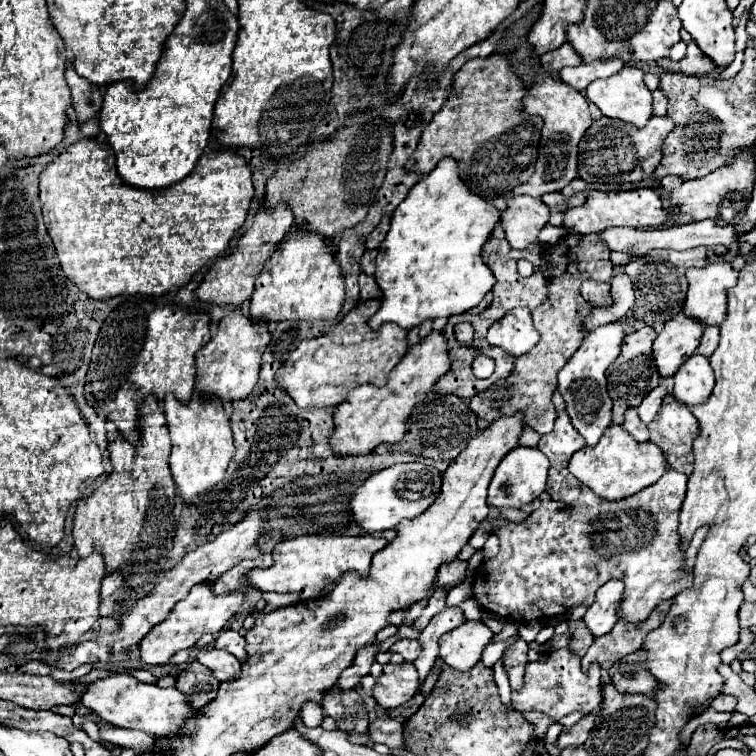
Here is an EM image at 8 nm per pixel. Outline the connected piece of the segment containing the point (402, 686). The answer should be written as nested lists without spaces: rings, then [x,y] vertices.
[[[405,662],[403,666],[385,664],[373,688],[373,698],[383,710],[391,710],[409,702],[417,692],[417,688],[419,678],[411,662]]]

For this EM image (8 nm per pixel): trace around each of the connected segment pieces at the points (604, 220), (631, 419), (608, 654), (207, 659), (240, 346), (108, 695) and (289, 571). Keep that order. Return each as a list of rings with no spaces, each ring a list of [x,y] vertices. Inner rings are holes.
[[[639,188],[639,190],[627,190],[627,192],[599,192],[589,190],[587,202],[577,208],[569,208],[563,218],[563,226],[567,232],[579,232],[579,234],[599,234],[611,226],[629,226],[629,228],[655,228],[665,224],[673,214],[661,208],[661,198],[657,190],[651,188]]]
[[[629,408],[629,410],[627,410],[623,428],[625,428],[637,442],[647,442],[647,440],[649,440],[649,430],[647,430],[647,426],[639,420],[639,414],[635,412],[635,408]]]
[[[665,600],[663,604],[659,604],[657,610],[651,614],[651,618],[639,626],[619,620],[611,632],[595,638],[595,642],[589,646],[587,654],[581,658],[581,668],[587,672],[589,666],[597,662],[601,668],[609,670],[623,656],[637,652],[645,642],[645,636],[651,630],[659,628],[659,624],[663,622],[663,616],[665,616],[669,604],[671,604],[671,600]]]
[[[217,648],[199,650],[197,662],[211,668],[211,672],[215,674],[217,680],[231,680],[241,672],[241,662],[233,654],[229,654],[225,650],[217,650]]]
[[[235,310],[221,318],[215,336],[197,352],[197,384],[199,392],[207,392],[209,398],[219,396],[223,402],[241,400],[251,394],[259,378],[261,356],[271,342],[267,322],[251,320],[251,314]]]
[[[111,674],[103,680],[87,684],[79,702],[91,708],[101,720],[117,728],[143,730],[151,736],[173,736],[195,714],[195,710],[185,702],[185,694],[179,692],[175,686],[159,688],[155,684],[143,684],[127,674]]]
[[[325,534],[293,536],[293,538],[281,540],[273,548],[273,566],[271,568],[251,568],[245,572],[245,578],[251,588],[261,590],[261,592],[279,592],[279,594],[297,592],[303,596],[303,600],[311,600],[311,598],[315,600],[329,582],[339,580],[347,570],[357,570],[361,576],[367,576],[373,554],[377,550],[381,550],[383,546],[385,546],[385,540],[379,536],[325,536]]]

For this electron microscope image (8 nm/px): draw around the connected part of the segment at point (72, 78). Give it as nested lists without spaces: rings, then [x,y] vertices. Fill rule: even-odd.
[[[71,62],[67,64],[65,80],[71,88],[71,100],[73,100],[73,110],[77,114],[77,120],[85,122],[85,120],[95,118],[101,108],[101,102],[103,102],[103,94],[99,90],[99,86],[91,84],[85,78],[79,78]]]

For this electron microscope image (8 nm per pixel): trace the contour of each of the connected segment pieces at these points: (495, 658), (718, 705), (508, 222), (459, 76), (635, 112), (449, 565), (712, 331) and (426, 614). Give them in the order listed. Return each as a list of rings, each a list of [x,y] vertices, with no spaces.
[[[513,636],[513,638],[509,638],[507,642],[505,642],[505,640],[501,640],[501,642],[491,642],[491,644],[486,646],[485,650],[483,650],[481,662],[483,662],[487,668],[491,668],[491,670],[493,670],[493,666],[503,658],[503,654],[505,654],[507,646],[509,646],[509,644],[513,644],[513,640],[515,640],[515,636]]]
[[[719,694],[719,696],[711,702],[711,706],[713,706],[715,710],[719,710],[719,712],[735,712],[735,704],[737,704],[737,698],[727,696],[727,694]]]
[[[531,196],[507,198],[507,210],[501,212],[501,226],[511,248],[523,250],[535,242],[539,230],[549,220],[549,208]]]
[[[489,56],[489,58],[473,58],[453,76],[451,94],[443,108],[433,116],[433,120],[425,126],[419,146],[405,164],[407,172],[429,174],[437,162],[445,156],[453,158],[459,166],[459,178],[467,184],[471,192],[483,196],[485,200],[493,200],[497,196],[507,196],[519,184],[525,184],[535,172],[537,146],[541,138],[543,120],[539,116],[529,116],[523,110],[523,96],[527,94],[523,82],[511,72],[511,66],[505,56]]]
[[[623,66],[615,76],[591,82],[587,86],[585,94],[603,112],[603,116],[617,118],[617,120],[623,120],[623,122],[631,122],[637,128],[643,128],[647,124],[647,120],[653,116],[653,112],[651,112],[651,102],[653,102],[651,92],[643,82],[643,70],[635,68],[635,66]]]
[[[449,560],[449,562],[443,562],[439,566],[439,572],[437,572],[437,582],[439,586],[445,586],[445,584],[451,584],[451,582],[457,582],[467,570],[467,561],[459,560]]]
[[[707,326],[705,332],[703,332],[703,338],[701,338],[701,344],[697,348],[697,354],[709,358],[715,352],[717,344],[719,344],[719,328],[717,326]]]
[[[437,588],[437,590],[435,590],[435,594],[431,596],[429,604],[425,606],[423,614],[413,622],[413,628],[415,628],[417,632],[421,632],[421,630],[425,628],[425,624],[427,624],[435,614],[439,614],[443,608],[445,608],[445,594],[443,594],[443,590],[441,590],[441,588]]]

